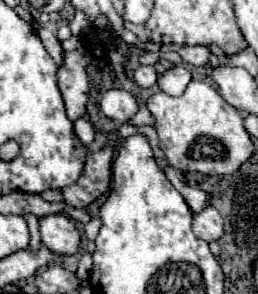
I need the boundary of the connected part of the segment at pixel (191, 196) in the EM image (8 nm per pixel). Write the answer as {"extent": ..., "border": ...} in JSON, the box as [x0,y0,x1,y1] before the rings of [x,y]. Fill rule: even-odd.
{"extent":[182,191,210,213],"border":[[[182,191],[182,195],[194,213],[200,213],[210,199],[210,195],[206,195],[204,191]]]}

